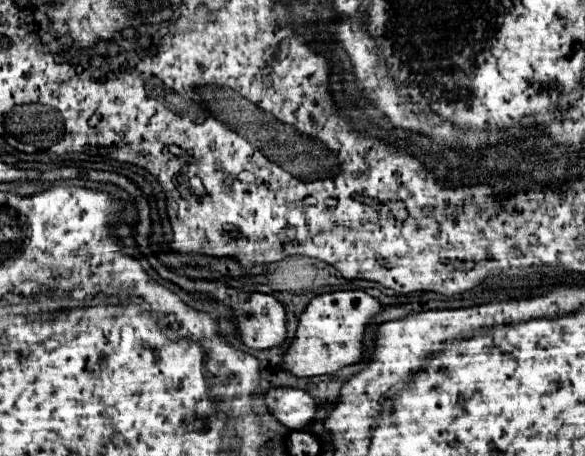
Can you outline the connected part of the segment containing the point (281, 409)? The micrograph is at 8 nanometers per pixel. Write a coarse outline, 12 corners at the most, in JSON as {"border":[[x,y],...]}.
{"border":[[273,387],[267,407],[285,427],[313,425],[319,403],[303,389]]}

